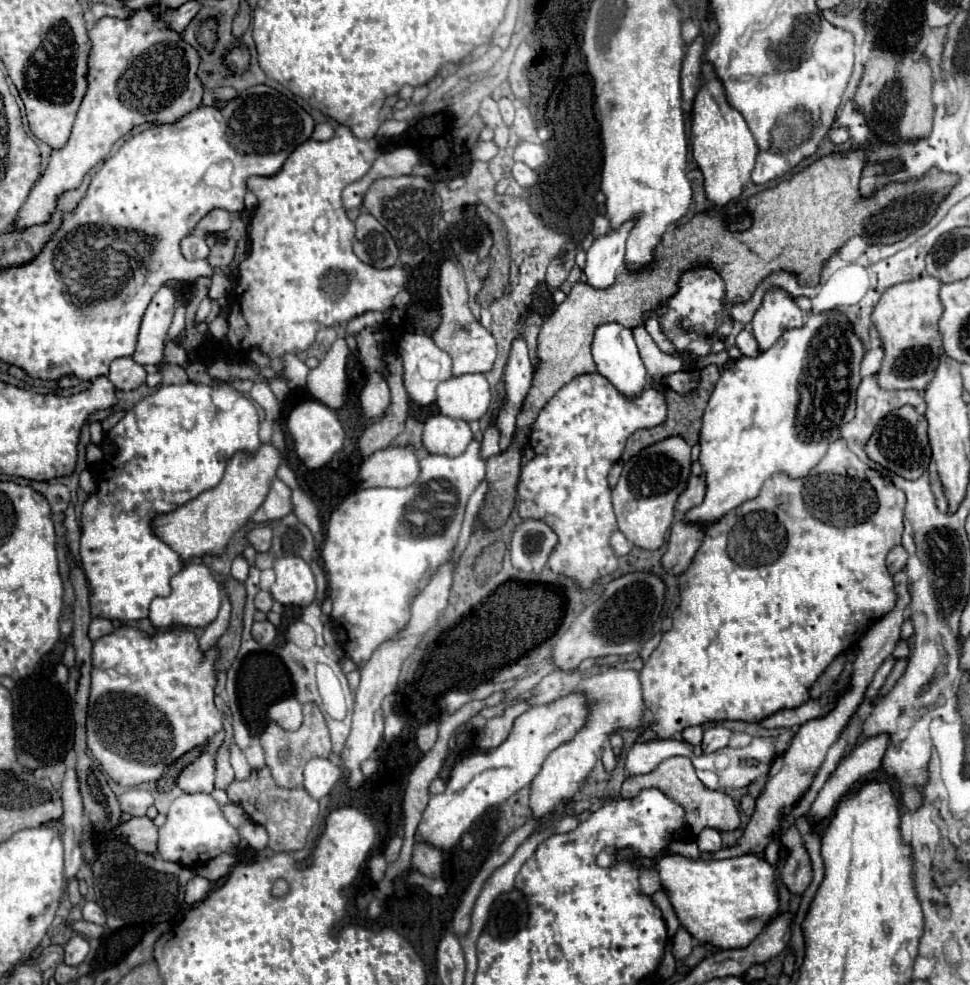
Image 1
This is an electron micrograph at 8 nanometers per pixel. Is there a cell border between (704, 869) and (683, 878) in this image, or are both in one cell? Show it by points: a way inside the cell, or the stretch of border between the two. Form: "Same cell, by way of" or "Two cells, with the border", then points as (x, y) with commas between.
Same cell, by way of (702, 875)

